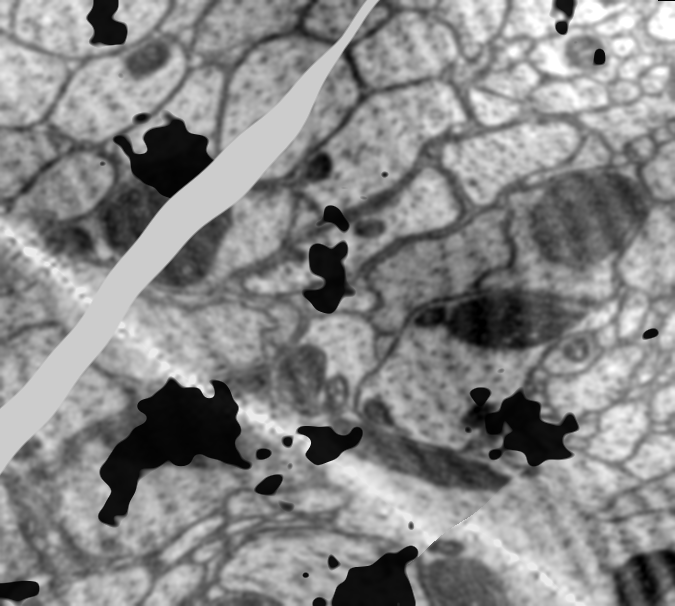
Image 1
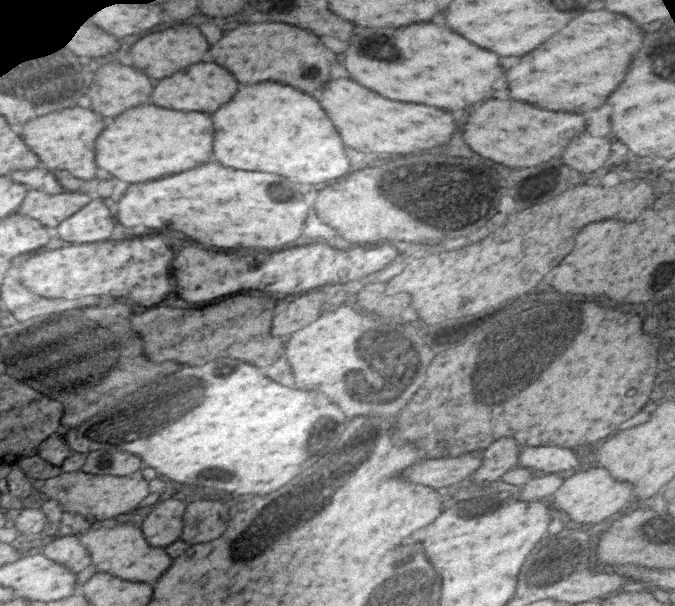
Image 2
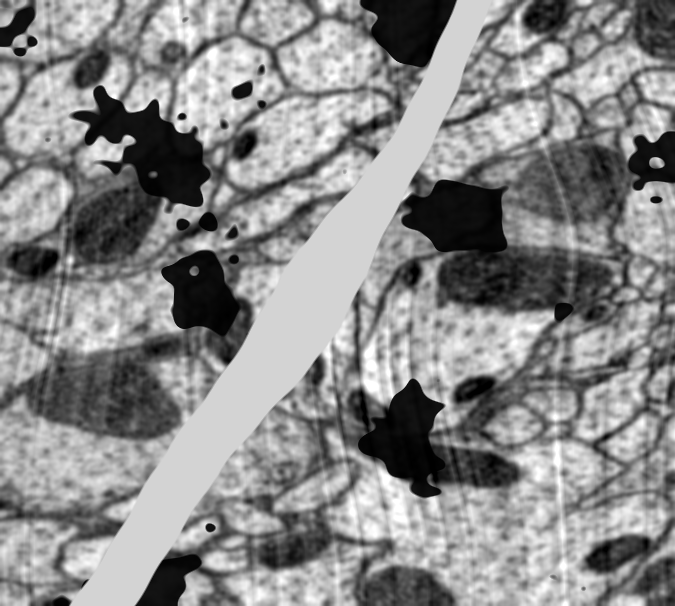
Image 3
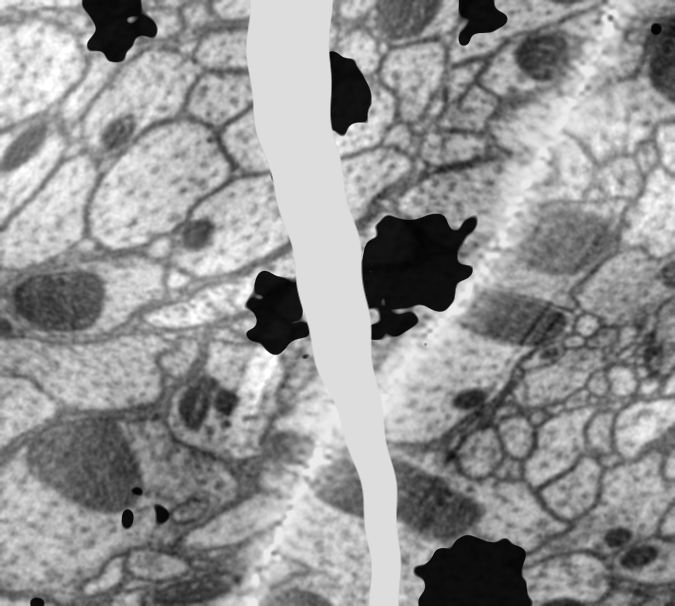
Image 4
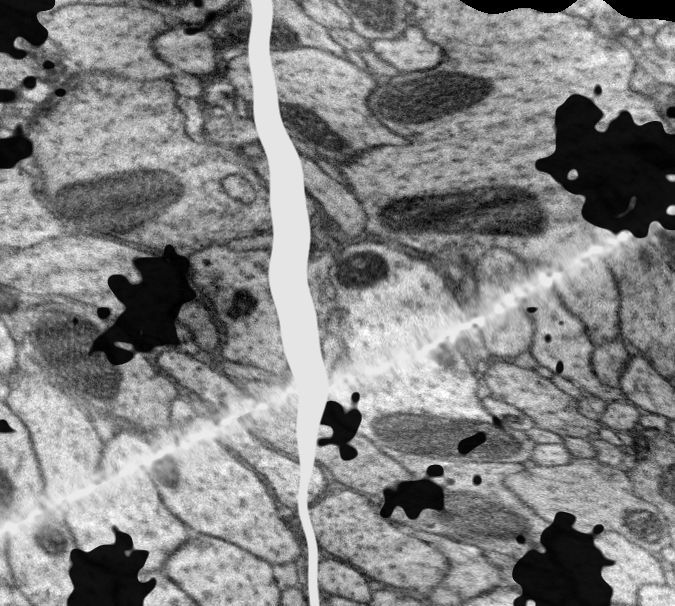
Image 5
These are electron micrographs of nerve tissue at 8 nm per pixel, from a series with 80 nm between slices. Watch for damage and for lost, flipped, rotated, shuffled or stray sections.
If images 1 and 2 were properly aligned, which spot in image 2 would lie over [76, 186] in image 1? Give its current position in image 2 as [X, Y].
[504, 132]

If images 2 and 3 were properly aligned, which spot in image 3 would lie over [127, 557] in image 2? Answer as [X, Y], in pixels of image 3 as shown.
[604, 412]

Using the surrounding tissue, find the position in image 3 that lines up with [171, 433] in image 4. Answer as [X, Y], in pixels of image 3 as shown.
[208, 364]

